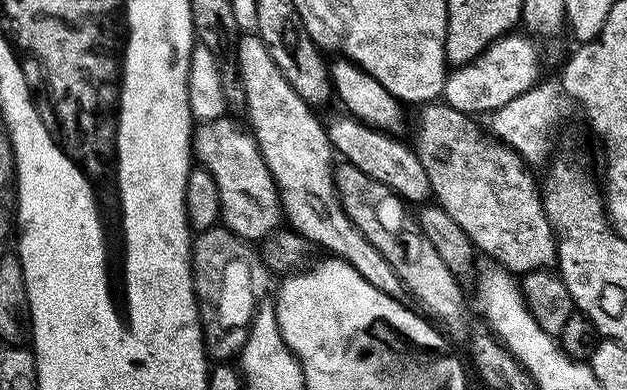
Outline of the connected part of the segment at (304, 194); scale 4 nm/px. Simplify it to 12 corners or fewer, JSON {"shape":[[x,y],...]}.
{"shape":[[257,34],[238,38],[248,126],[284,222],[379,293],[407,292],[347,217],[326,124]]}

